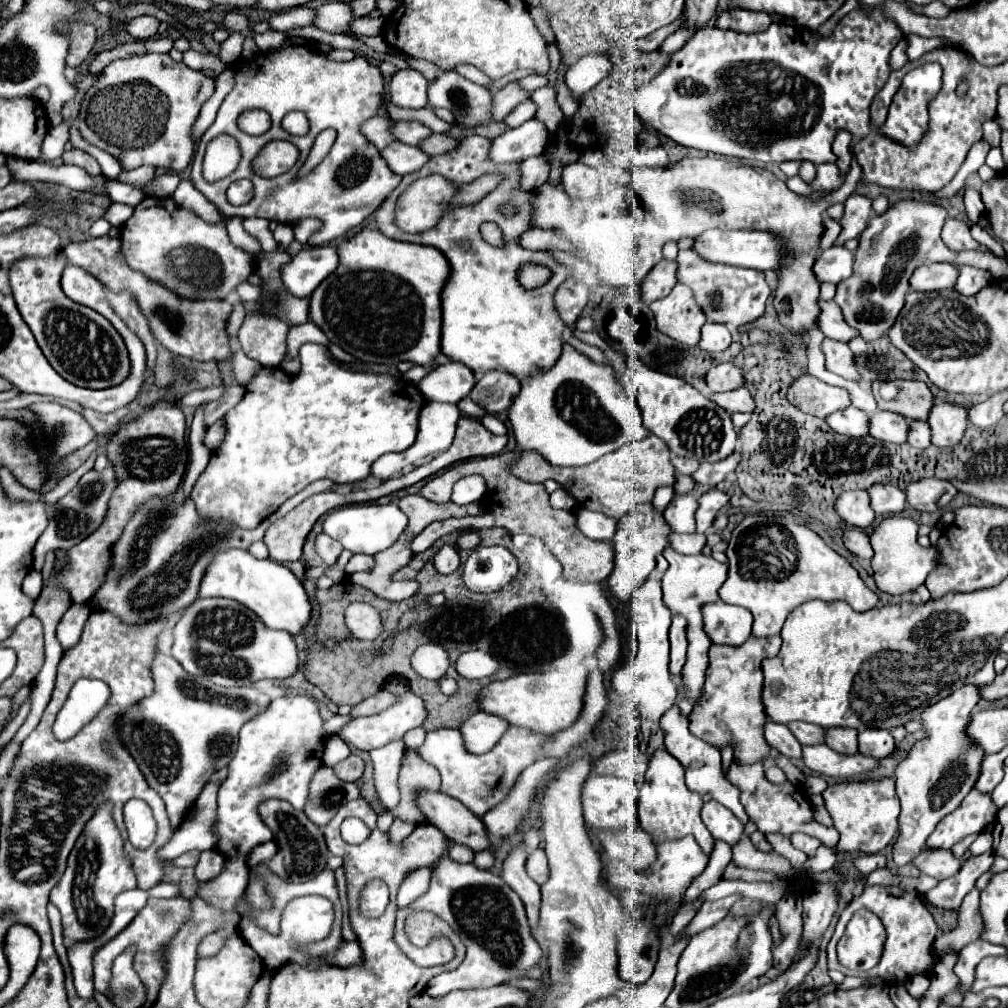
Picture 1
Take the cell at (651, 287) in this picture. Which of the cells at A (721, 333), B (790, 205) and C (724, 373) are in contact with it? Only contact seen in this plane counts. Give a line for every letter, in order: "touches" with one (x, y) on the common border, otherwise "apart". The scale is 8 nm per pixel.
A: apart
B: touches (651, 269)
C: apart

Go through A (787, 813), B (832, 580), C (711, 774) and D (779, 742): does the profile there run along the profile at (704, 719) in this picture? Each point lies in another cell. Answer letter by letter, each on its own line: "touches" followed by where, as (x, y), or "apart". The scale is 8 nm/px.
A: touches (747, 763)
B: touches (766, 636)
C: touches (700, 737)
D: touches (764, 734)

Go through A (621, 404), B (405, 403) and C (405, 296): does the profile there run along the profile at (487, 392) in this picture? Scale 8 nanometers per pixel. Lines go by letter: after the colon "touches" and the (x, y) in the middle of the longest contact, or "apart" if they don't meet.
A: touches (515, 395)
B: apart
C: apart

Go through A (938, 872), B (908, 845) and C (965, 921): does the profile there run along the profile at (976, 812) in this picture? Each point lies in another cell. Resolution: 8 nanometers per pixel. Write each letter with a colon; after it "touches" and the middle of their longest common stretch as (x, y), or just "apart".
A: touches (938, 848)
B: touches (947, 815)
C: apart

